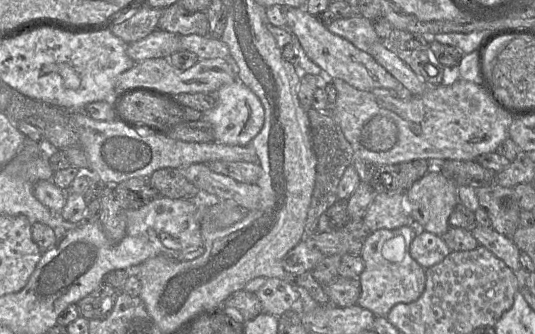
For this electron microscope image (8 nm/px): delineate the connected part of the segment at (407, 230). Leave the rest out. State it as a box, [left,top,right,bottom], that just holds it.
[357,221,426,317]

